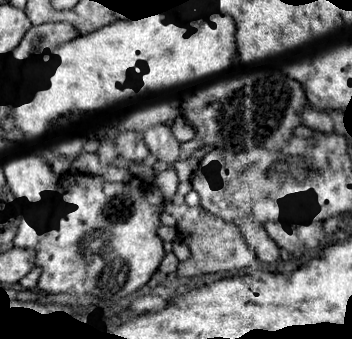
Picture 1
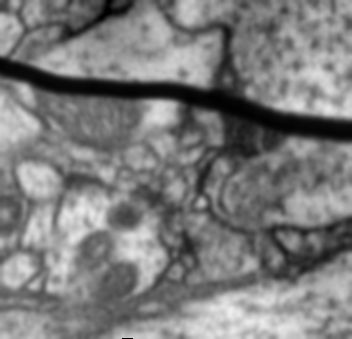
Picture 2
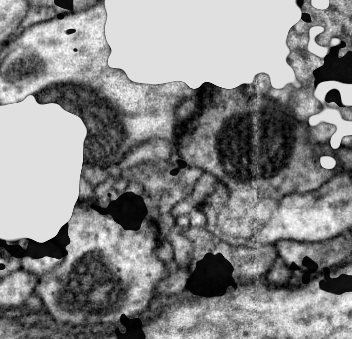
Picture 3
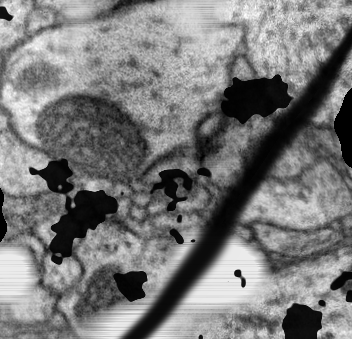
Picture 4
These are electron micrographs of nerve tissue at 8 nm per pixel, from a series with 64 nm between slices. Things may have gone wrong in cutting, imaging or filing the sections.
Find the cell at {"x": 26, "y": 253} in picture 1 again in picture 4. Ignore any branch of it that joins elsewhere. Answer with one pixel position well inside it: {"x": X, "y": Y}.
{"x": 38, "y": 307}

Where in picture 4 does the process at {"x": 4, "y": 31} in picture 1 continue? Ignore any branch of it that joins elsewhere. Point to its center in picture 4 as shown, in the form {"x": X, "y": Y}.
{"x": 4, "y": 26}

